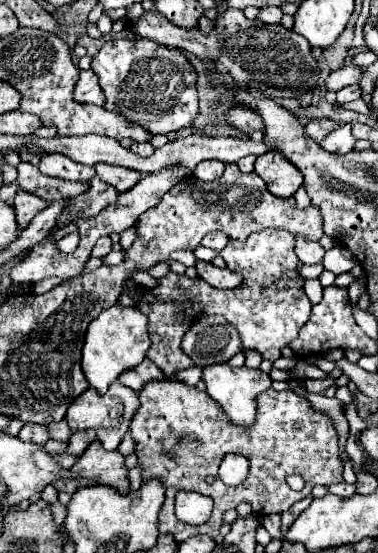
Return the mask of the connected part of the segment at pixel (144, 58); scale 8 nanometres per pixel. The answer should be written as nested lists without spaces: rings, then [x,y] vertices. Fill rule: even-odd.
[[[105,41],[99,53],[93,57],[91,69],[97,75],[99,85],[107,97],[105,109],[121,113],[135,125],[149,129],[149,133],[153,135],[167,135],[191,125],[199,111],[197,87],[195,87],[197,73],[189,63],[189,59],[179,49],[161,47],[153,41]]]

